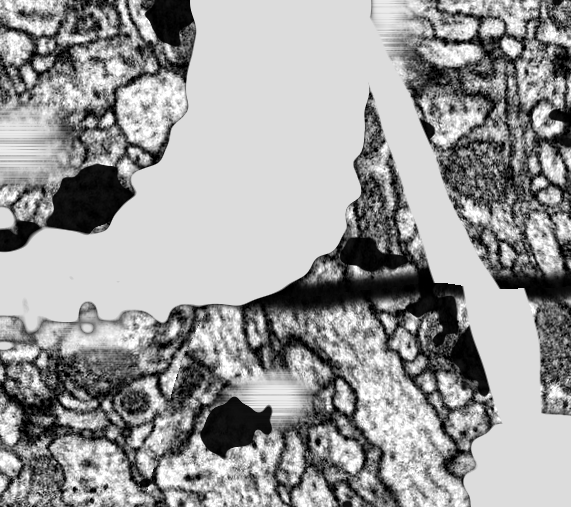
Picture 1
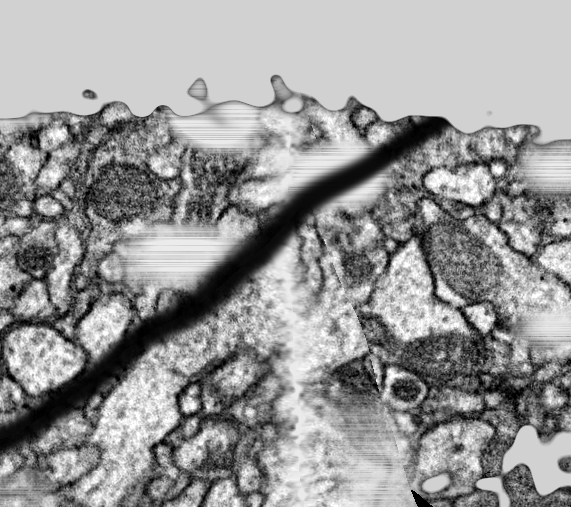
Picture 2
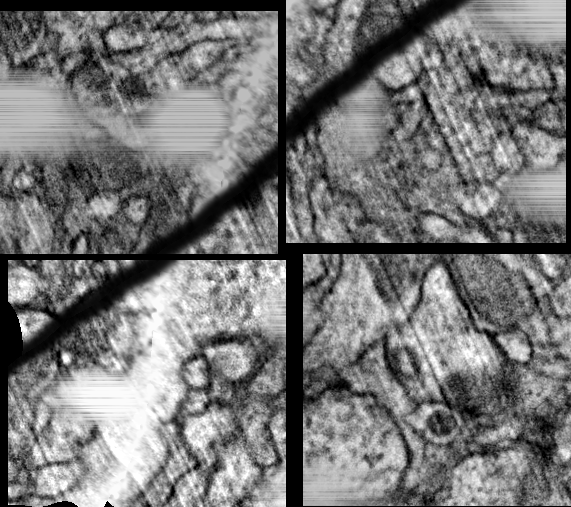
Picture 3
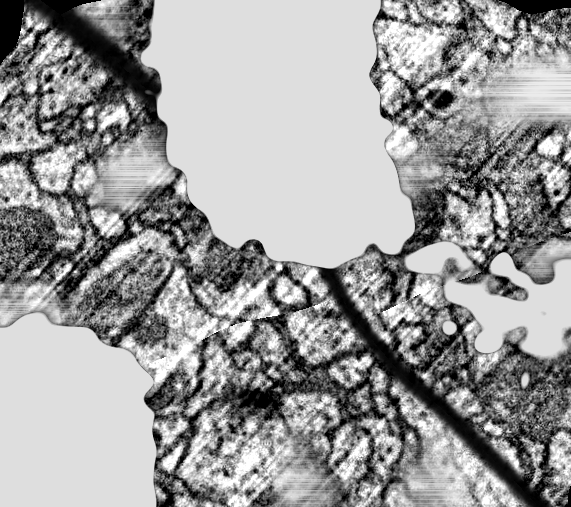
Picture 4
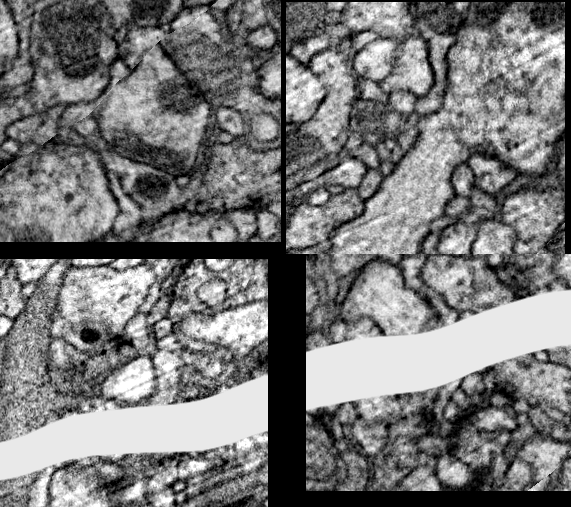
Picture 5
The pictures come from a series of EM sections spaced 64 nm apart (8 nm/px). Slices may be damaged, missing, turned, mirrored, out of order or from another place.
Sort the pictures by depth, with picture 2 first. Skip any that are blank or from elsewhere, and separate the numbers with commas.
2, 1, 3, 4, 5

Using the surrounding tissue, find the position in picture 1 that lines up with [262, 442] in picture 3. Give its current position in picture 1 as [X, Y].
[289, 460]

